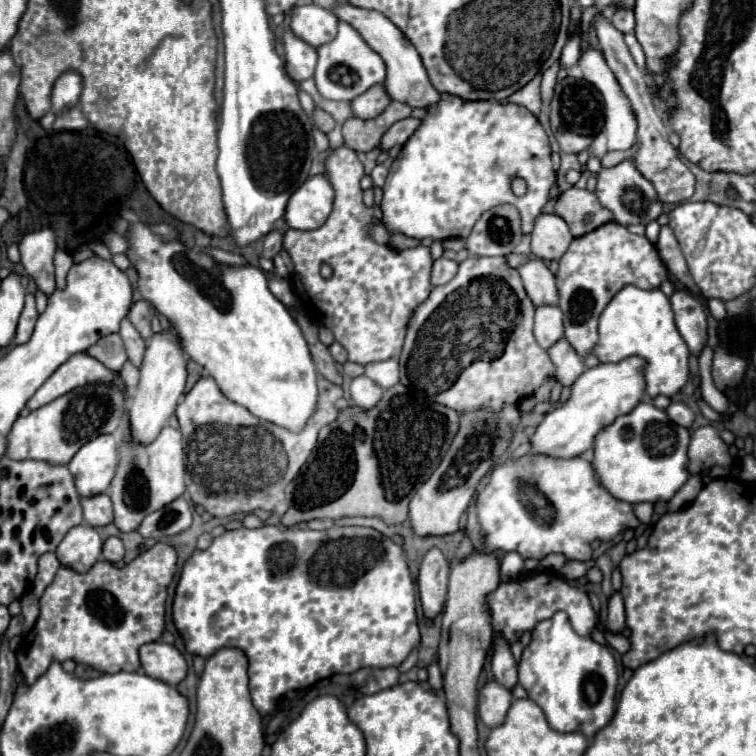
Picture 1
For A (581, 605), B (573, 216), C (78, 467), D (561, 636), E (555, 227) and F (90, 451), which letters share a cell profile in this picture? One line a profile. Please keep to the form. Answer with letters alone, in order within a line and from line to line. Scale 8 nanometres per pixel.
A
B
C F
D
E

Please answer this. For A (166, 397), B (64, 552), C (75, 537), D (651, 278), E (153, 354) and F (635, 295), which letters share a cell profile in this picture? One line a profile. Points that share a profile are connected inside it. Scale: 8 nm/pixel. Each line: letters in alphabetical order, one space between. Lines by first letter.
A E
B C
D
F

